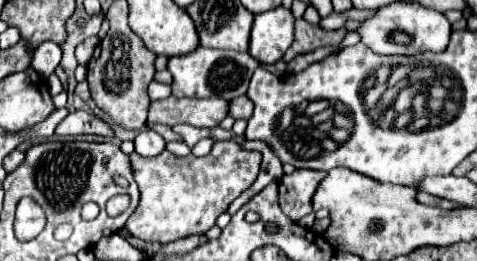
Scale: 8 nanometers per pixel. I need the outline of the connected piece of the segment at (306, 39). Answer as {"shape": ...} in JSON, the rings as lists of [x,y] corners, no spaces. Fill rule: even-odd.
{"shape":[[[296,19],[294,23],[294,41],[292,47],[288,47],[288,51],[284,53],[284,61],[292,61],[296,55],[314,51],[318,47],[324,45],[338,45],[338,41],[342,41],[342,37],[346,35],[346,29],[338,29],[338,31],[322,31],[318,25],[310,25],[304,19]]]}

